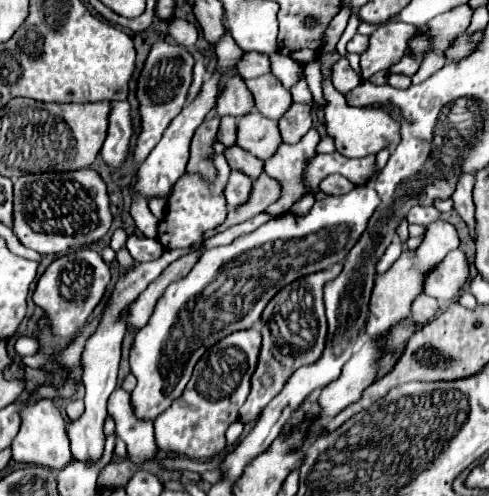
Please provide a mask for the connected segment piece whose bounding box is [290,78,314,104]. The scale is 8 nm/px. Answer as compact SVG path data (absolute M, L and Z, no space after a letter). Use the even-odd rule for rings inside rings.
M302 78L298 84L294 84L294 86L292 86L290 94L292 94L294 102L302 102L302 100L306 100L308 104L312 104L312 102L314 102L314 100L312 100L312 94L310 94L310 90L308 90L308 84L306 84L306 80L304 80L304 78Z

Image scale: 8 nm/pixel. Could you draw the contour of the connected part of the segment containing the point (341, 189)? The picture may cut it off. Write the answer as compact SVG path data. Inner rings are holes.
M338 174L326 176L326 180L320 182L320 190L322 190L324 194L328 194L328 196L340 196L340 194L346 194L346 192L354 190L354 186L356 186L354 182L350 182L350 180L344 178L344 176L338 176Z

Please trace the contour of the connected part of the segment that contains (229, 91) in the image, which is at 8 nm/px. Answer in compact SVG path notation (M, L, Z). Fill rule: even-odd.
M228 76L222 88L222 96L218 98L218 104L216 104L218 116L242 118L254 110L256 110L254 96L246 88L244 80L240 76Z

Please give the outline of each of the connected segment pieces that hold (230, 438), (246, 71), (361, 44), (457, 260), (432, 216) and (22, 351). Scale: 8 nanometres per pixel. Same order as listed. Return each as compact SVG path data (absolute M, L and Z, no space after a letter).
M236 420L228 430L226 430L226 444L228 446L234 446L238 440L240 440L240 434L244 430L244 424L240 420Z
M246 52L246 64L238 64L238 72L244 80L270 72L270 58L260 52Z
M356 34L356 36L346 44L348 52L356 52L356 54L362 54L362 52L366 50L366 46L368 46L368 36L362 36L362 34Z
M454 250L446 256L446 260L442 260L442 264L438 264L438 268L434 268L434 272L430 272L430 276L426 278L424 294L434 296L442 302L450 302L460 294L468 280L470 268L466 254L462 250Z
M414 206L408 213L407 221L409 224L418 224L427 227L437 221L440 215L441 212L433 206Z
M20 336L16 340L16 354L18 356L32 356L36 354L40 348L40 342L36 338L28 338L28 336Z

